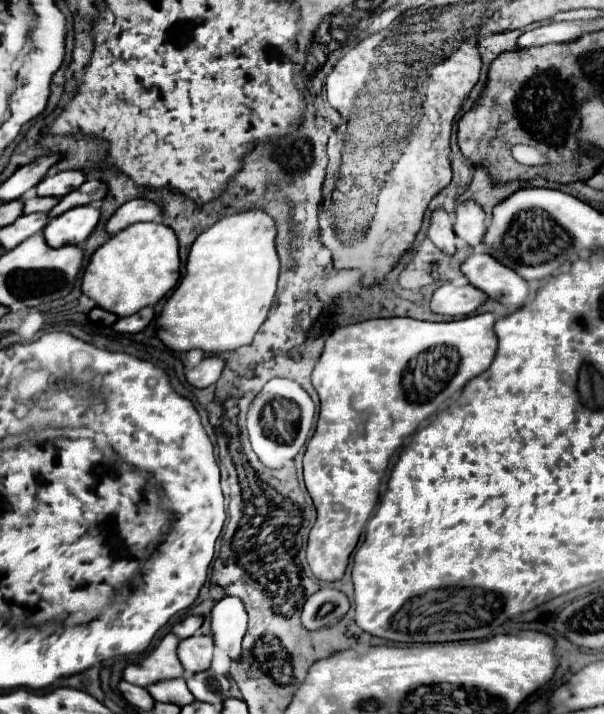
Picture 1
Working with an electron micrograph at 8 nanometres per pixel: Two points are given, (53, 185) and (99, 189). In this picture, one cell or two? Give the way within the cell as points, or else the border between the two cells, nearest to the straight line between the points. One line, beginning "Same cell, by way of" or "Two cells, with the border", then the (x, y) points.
Two cells, with the border (60, 199), (63, 196), (70, 194), (73, 190), (77, 190), (77, 188), (79, 188), (79, 186), (82, 186), (86, 182), (86, 179), (89, 178)

